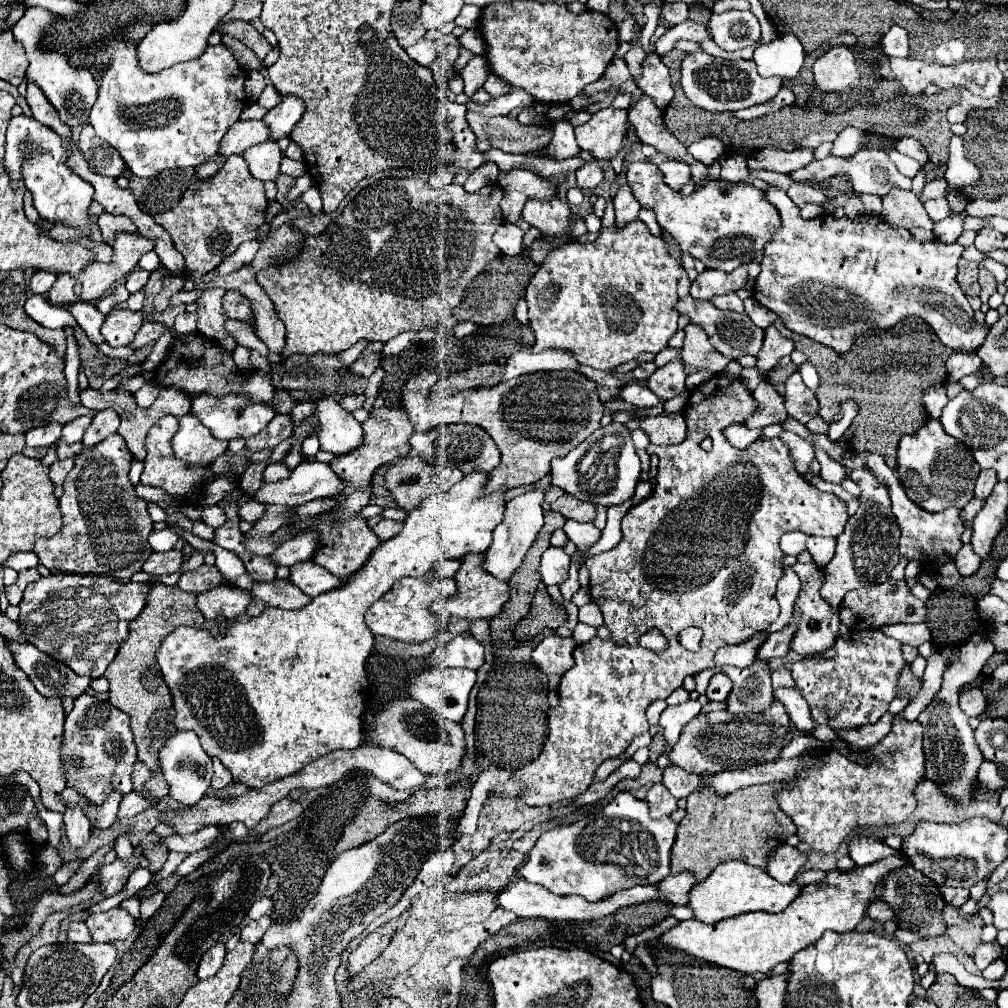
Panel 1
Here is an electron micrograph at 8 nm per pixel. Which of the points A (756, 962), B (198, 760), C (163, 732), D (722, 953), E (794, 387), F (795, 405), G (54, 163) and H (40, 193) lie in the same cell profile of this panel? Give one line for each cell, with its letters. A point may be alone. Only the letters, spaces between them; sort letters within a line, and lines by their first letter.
A D
B
C
E F
G H

